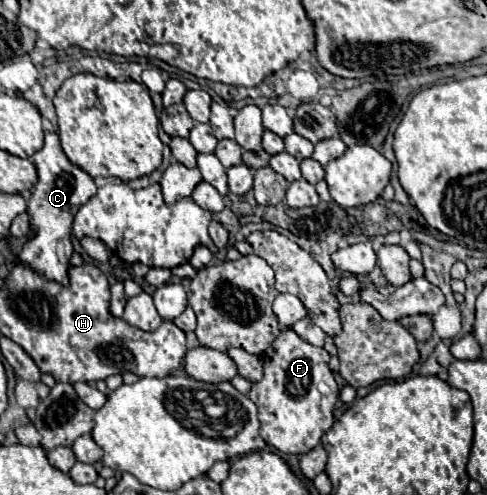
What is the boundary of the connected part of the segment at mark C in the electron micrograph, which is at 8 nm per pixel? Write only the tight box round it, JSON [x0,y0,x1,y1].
[20,131,96,283]

